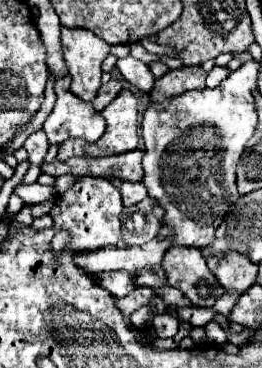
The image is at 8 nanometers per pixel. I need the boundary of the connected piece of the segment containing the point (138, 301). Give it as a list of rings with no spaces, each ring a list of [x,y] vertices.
[[[140,287],[125,297],[116,297],[115,304],[123,313],[125,321],[130,321],[130,315],[138,308],[148,305],[153,296],[155,296],[154,291],[147,287]]]

